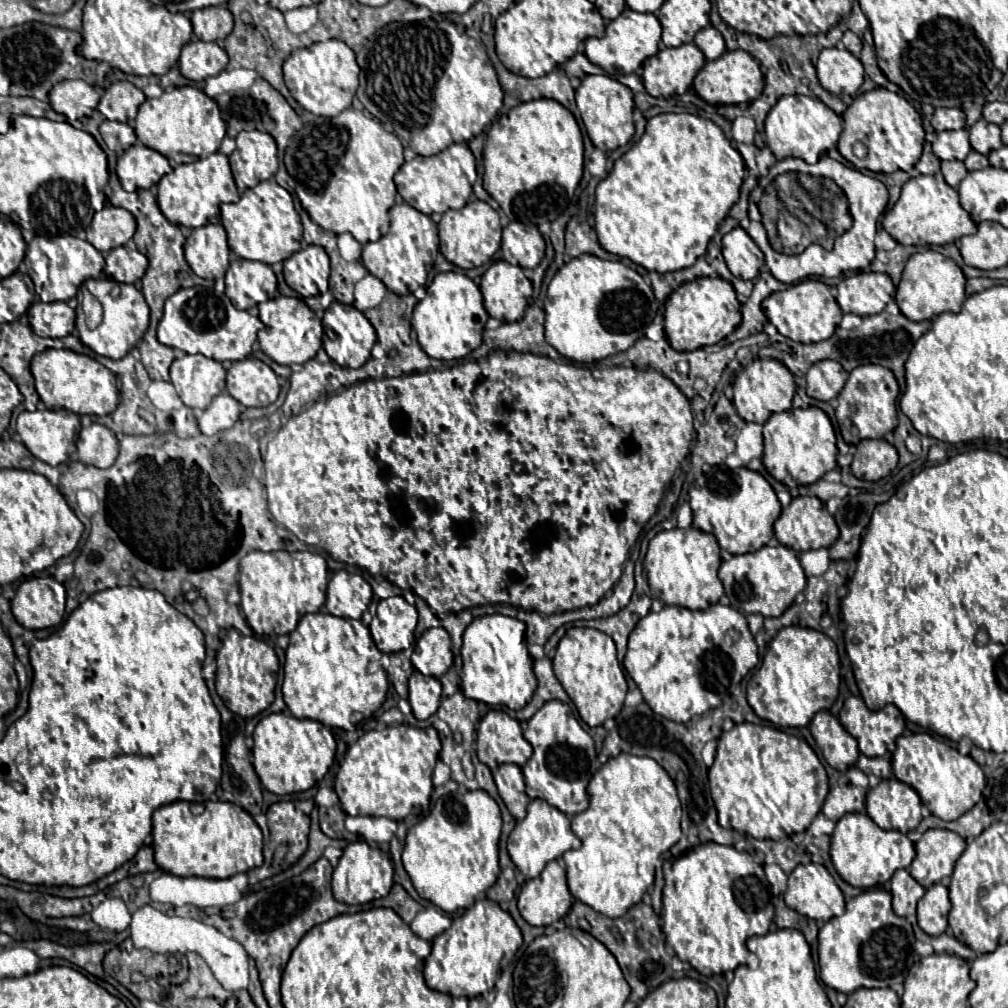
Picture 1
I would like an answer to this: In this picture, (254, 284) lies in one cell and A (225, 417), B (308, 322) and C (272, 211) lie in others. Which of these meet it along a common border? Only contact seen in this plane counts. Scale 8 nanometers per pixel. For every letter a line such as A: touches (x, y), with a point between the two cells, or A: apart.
A: apart
B: touches (268, 299)
C: touches (253, 259)

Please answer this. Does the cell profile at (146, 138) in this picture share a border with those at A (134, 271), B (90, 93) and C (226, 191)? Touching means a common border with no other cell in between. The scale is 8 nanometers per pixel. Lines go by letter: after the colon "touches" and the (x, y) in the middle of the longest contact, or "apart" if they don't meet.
A: apart
B: apart
C: touches (196, 159)

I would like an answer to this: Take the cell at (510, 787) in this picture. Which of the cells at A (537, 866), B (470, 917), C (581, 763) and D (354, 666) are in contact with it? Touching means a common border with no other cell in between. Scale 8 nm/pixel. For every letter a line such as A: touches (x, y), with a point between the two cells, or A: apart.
A: touches (526, 811)
B: apart
C: touches (524, 783)
D: apart

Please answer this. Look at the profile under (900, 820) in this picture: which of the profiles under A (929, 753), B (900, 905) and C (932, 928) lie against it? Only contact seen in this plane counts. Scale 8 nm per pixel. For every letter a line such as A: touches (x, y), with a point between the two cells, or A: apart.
A: touches (911, 787)
B: apart
C: apart

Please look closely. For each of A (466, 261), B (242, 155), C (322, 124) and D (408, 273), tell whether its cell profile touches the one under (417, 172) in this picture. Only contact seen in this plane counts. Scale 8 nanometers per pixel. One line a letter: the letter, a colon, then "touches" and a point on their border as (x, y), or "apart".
A: touches (457, 208)
B: apart
C: touches (394, 181)
D: touches (415, 208)

